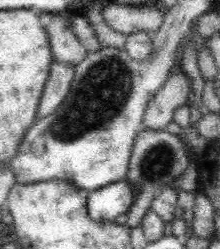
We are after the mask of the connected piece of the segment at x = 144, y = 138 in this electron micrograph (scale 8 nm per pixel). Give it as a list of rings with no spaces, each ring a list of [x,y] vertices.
[[[141,129],[133,142],[134,149],[131,150],[129,166],[125,181],[133,187],[133,200],[127,215],[126,224],[135,227],[142,224],[145,213],[150,209],[151,200],[156,192],[168,185],[176,184],[180,181],[181,175],[191,160],[186,152],[185,145],[179,135],[171,134],[167,130]]]

